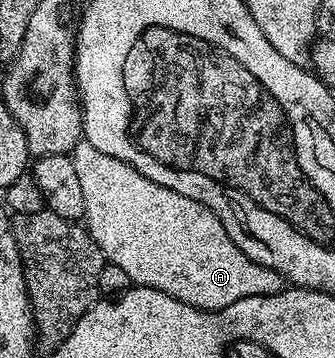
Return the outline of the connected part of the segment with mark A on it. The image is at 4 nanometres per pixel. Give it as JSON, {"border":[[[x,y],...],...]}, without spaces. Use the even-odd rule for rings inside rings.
{"border":[[[84,140],[78,142],[71,157],[75,164],[75,172],[79,175],[79,184],[83,187],[83,204],[85,205],[83,225],[95,240],[95,244],[99,244],[99,248],[105,253],[106,262],[119,264],[119,268],[123,268],[123,272],[127,272],[132,285],[155,288],[159,292],[167,292],[167,296],[175,296],[179,300],[183,300],[183,304],[191,304],[200,310],[211,311],[227,308],[227,304],[235,304],[235,300],[243,300],[243,296],[278,294],[282,290],[283,279],[281,275],[276,274],[274,270],[263,264],[255,264],[255,260],[248,258],[235,244],[235,240],[231,240],[227,228],[223,228],[219,216],[215,216],[215,212],[211,212],[211,208],[207,208],[187,196],[179,196],[179,192],[171,192],[171,188],[163,188],[163,184],[155,184],[155,180],[149,180],[147,176],[140,174],[129,162],[119,160],[115,156],[107,156],[107,152],[99,152],[99,148],[95,148],[90,142]]]}

